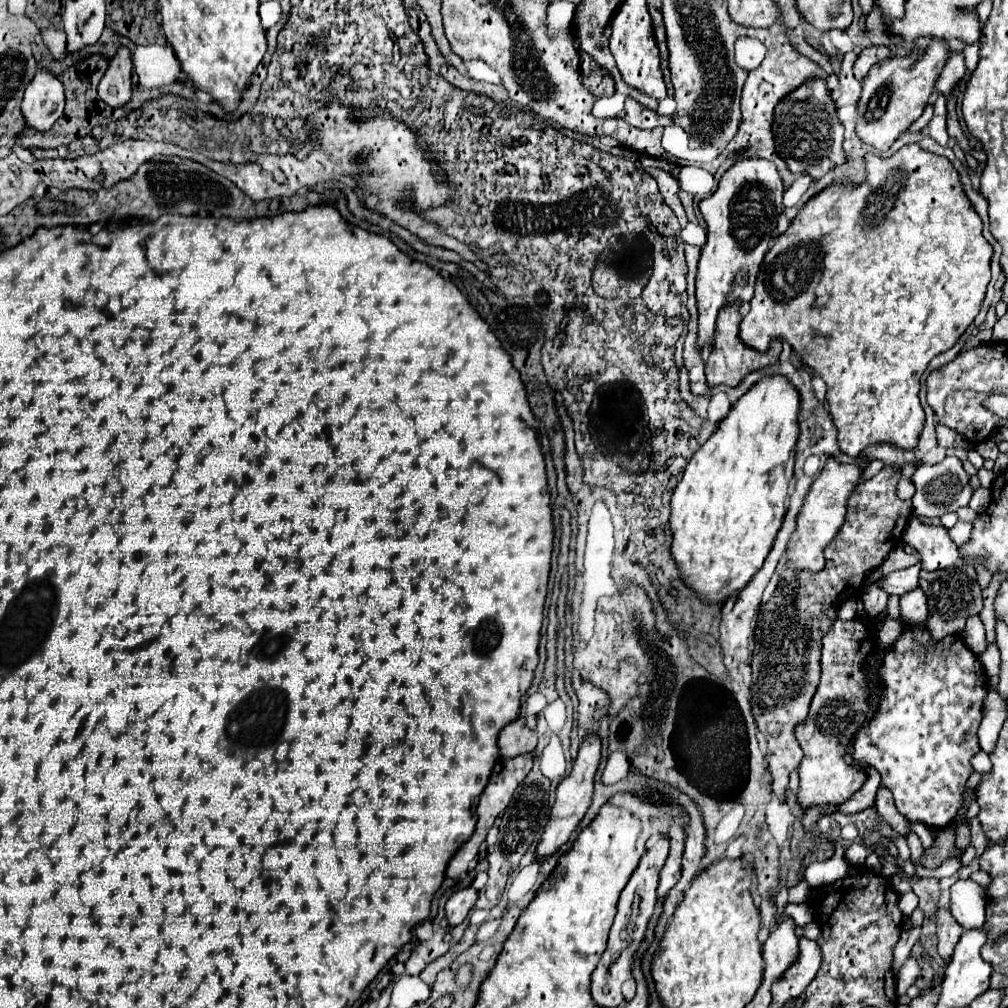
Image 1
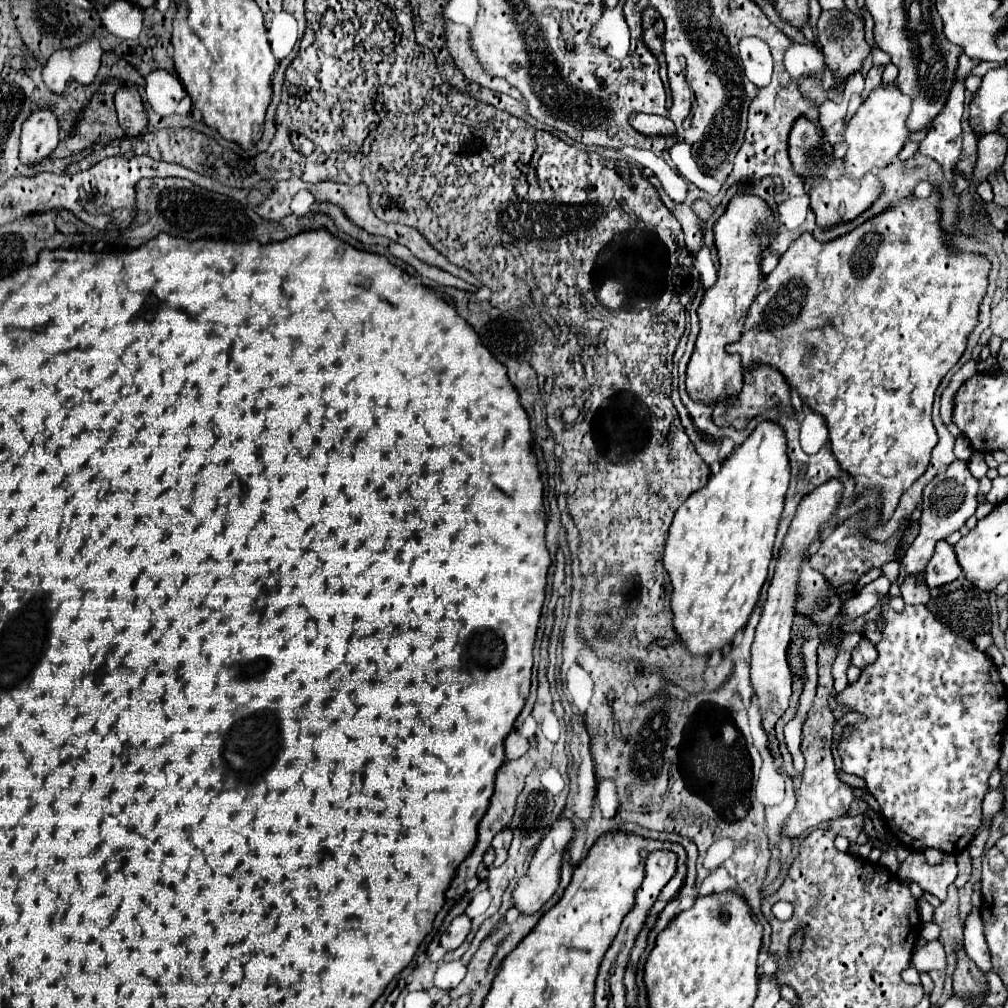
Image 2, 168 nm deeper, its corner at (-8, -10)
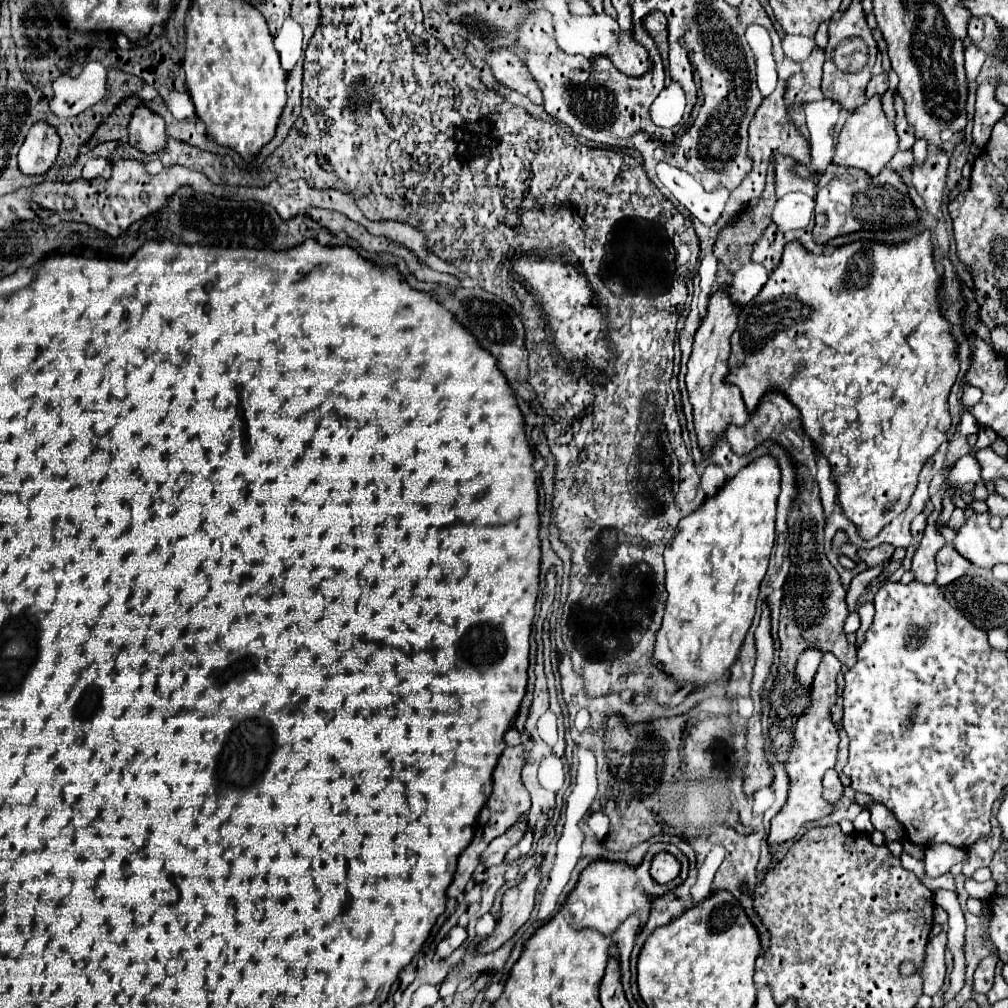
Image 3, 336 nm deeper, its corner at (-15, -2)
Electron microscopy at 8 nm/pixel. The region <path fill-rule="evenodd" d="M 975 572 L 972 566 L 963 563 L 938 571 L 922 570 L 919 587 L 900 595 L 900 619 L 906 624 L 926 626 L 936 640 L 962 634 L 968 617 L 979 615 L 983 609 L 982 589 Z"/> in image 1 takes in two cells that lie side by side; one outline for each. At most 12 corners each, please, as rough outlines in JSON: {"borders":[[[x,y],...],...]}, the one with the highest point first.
{"borders":[[[959,563],[921,571],[927,629],[962,634],[983,609],[977,573]],[[921,588],[900,595],[900,619],[926,626],[927,598]]]}

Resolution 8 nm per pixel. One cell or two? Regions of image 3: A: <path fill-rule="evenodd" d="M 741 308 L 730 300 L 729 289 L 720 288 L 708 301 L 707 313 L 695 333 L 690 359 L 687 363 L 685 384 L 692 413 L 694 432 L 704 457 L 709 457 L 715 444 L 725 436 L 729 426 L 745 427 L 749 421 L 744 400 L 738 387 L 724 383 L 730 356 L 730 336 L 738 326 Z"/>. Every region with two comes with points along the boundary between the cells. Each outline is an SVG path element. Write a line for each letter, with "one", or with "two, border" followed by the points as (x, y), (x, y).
A: one

